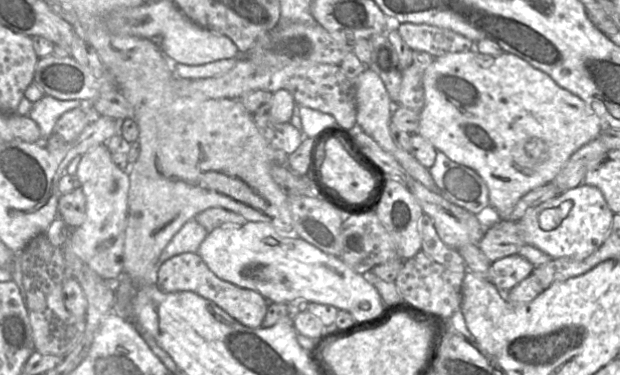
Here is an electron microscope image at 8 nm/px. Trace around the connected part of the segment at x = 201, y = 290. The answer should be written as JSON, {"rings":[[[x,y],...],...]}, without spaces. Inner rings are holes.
{"rings":[[[183,253],[165,261],[158,269],[155,285],[165,293],[193,292],[214,302],[236,321],[249,328],[261,327],[269,304],[258,292],[219,279],[197,253]]]}

